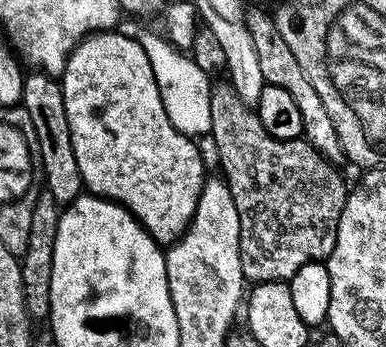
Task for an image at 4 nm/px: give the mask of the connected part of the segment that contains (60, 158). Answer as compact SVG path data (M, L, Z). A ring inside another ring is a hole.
M42 71L25 74L20 103L26 113L30 113L30 121L34 124L31 134L38 152L38 167L42 172L43 186L50 193L50 197L54 197L54 201L62 205L73 203L85 190L85 186L78 173L78 161L74 157L74 145L70 141L70 125L66 121L66 101L59 82Z

